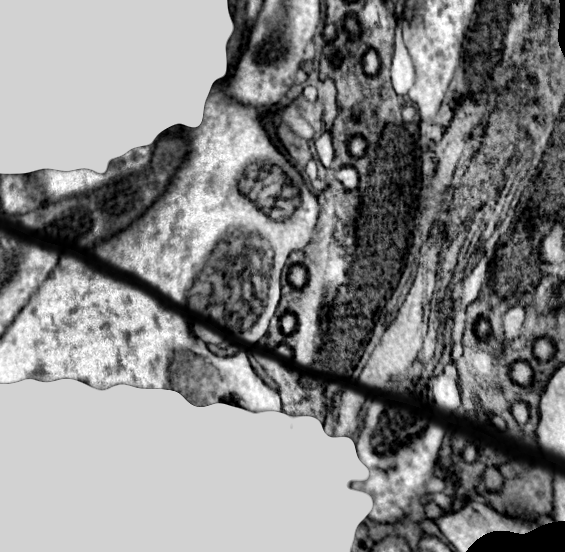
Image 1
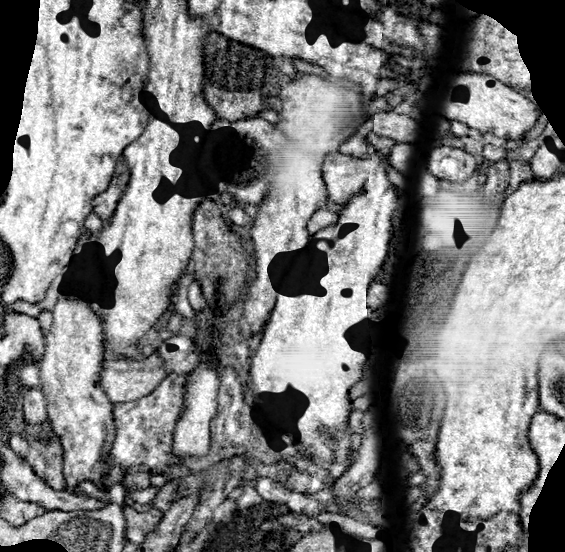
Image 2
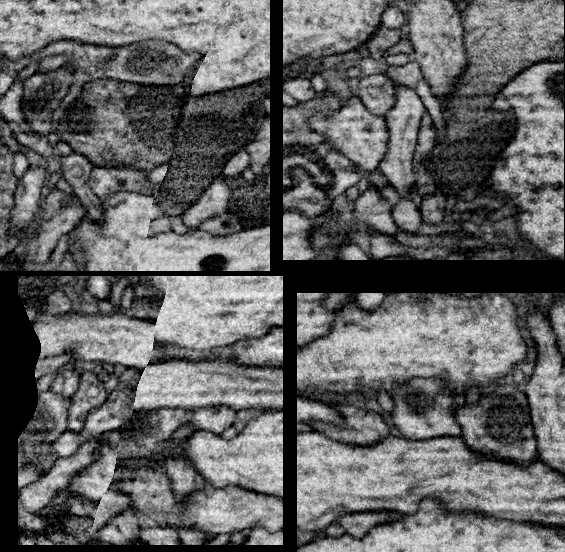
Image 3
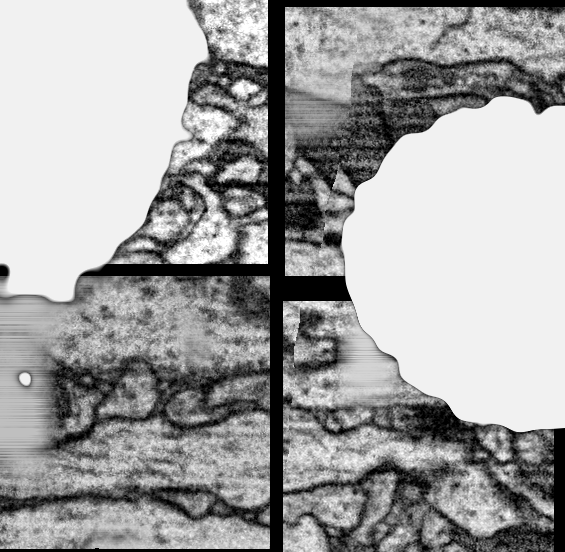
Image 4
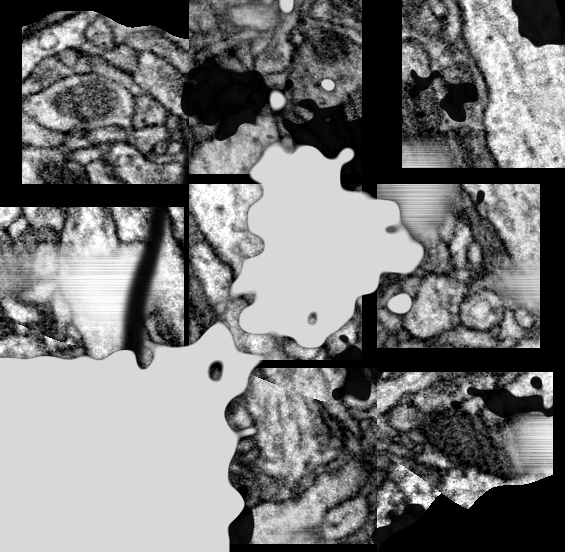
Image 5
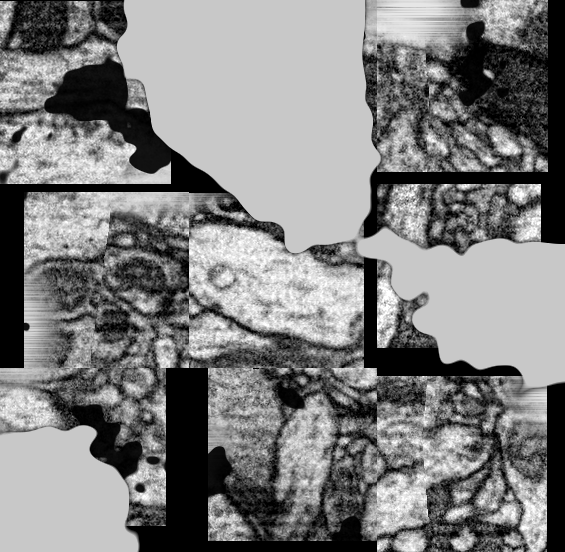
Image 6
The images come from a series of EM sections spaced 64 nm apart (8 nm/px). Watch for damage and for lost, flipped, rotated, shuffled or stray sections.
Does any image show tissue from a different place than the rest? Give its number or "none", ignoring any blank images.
1

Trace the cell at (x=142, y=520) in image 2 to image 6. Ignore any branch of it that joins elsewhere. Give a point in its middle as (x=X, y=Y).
(x=507, y=394)

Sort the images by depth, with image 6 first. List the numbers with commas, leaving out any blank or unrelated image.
6, 2, 5, 3, 4

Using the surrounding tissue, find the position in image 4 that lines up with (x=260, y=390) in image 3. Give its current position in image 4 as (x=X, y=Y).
(x=303, y=385)

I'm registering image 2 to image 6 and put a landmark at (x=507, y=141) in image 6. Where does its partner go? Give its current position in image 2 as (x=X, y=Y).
(x=195, y=530)

